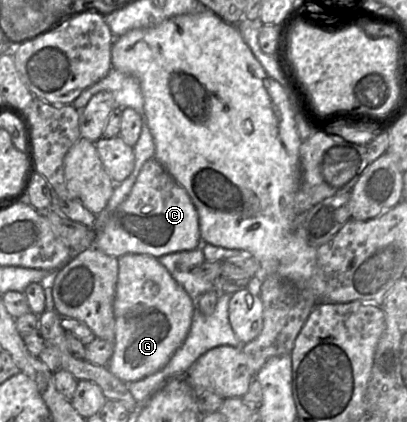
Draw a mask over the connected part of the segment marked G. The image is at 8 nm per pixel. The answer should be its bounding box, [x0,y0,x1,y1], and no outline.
[107,254,194,383]

